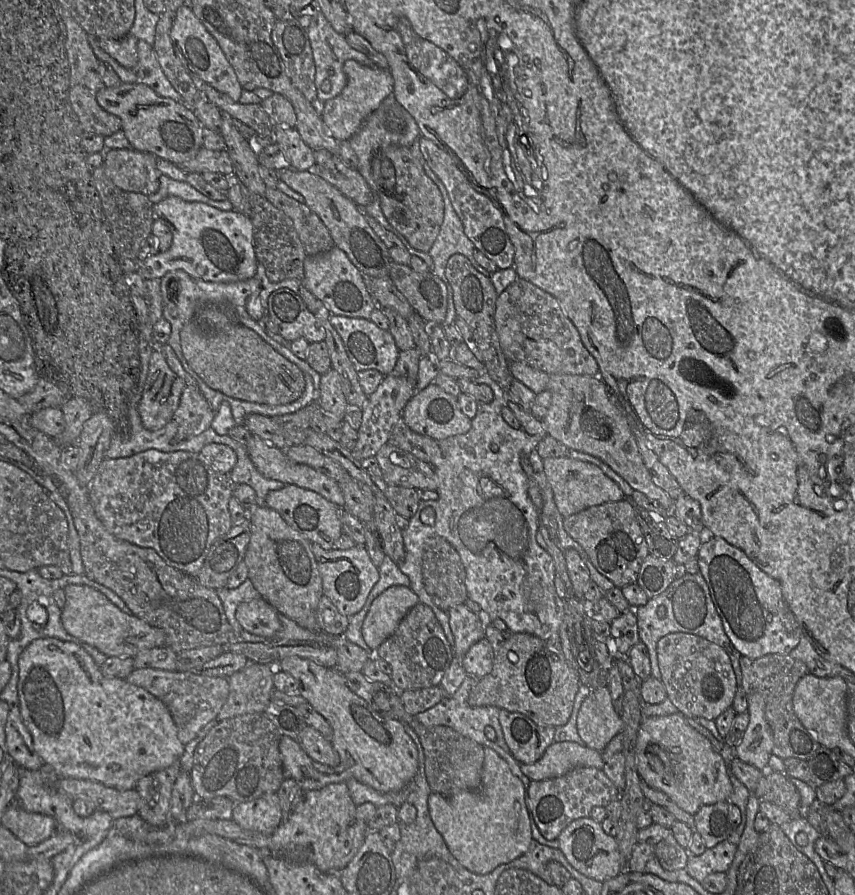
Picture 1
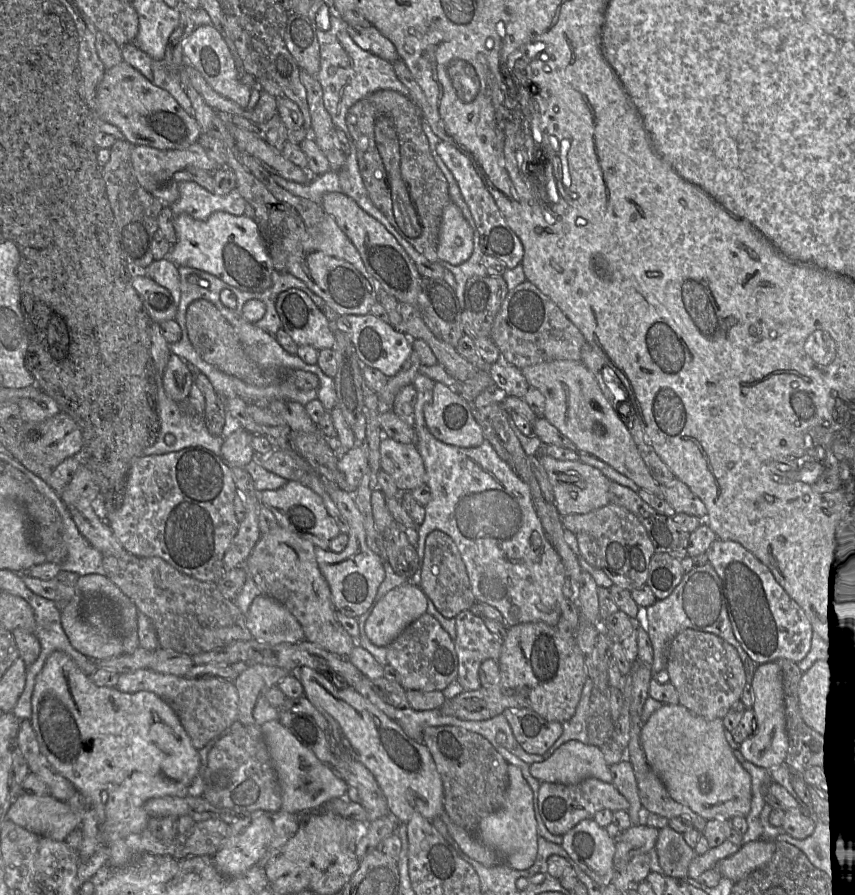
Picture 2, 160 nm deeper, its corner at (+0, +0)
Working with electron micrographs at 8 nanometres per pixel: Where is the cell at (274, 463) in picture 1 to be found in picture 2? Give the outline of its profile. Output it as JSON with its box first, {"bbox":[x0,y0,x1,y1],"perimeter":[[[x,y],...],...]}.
{"bbox":[315,482,384,618],"perimeter":[[[326,482],[326,490],[349,524],[349,541],[340,553],[315,548],[315,557],[318,568],[328,583],[334,608],[344,615],[358,618],[368,610],[384,580],[383,560],[366,544],[363,517],[354,502],[353,494],[340,489],[333,482]]]}

